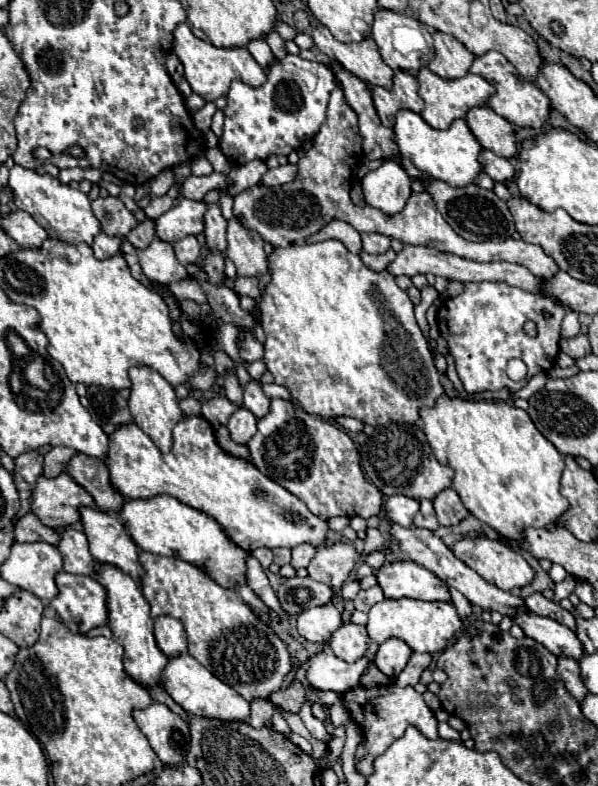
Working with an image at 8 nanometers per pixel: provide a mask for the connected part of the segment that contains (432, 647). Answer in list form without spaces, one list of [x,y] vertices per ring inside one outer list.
[[[399,598],[399,600],[383,600],[375,604],[369,610],[369,622],[367,622],[369,640],[373,642],[385,642],[393,636],[405,640],[413,652],[441,652],[455,634],[463,628],[463,620],[457,614],[457,608],[453,602],[423,602],[423,600],[411,600],[411,598]]]

